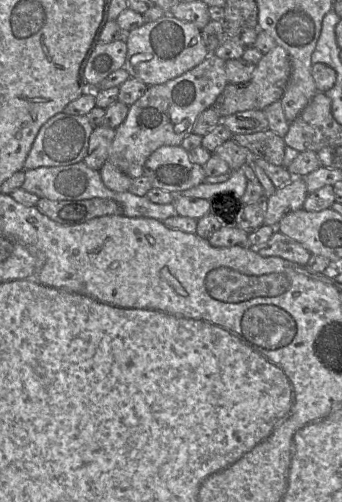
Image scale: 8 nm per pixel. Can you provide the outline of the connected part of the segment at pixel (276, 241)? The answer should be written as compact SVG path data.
M278 231L266 243L254 249L263 257L276 256L301 266L306 266L311 257L311 253L301 244Z

